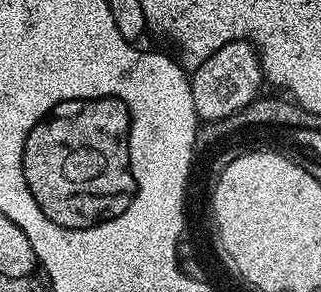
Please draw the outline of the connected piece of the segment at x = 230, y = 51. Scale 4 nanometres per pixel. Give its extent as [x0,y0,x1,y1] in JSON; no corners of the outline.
[191,42,263,123]

